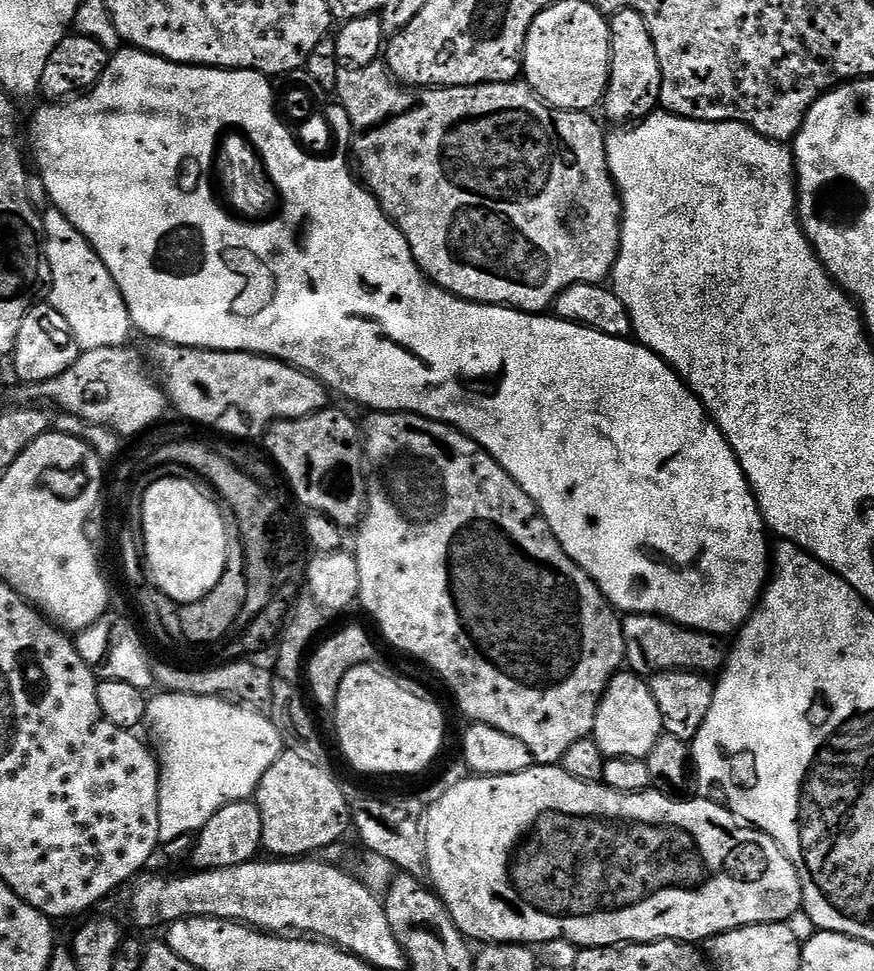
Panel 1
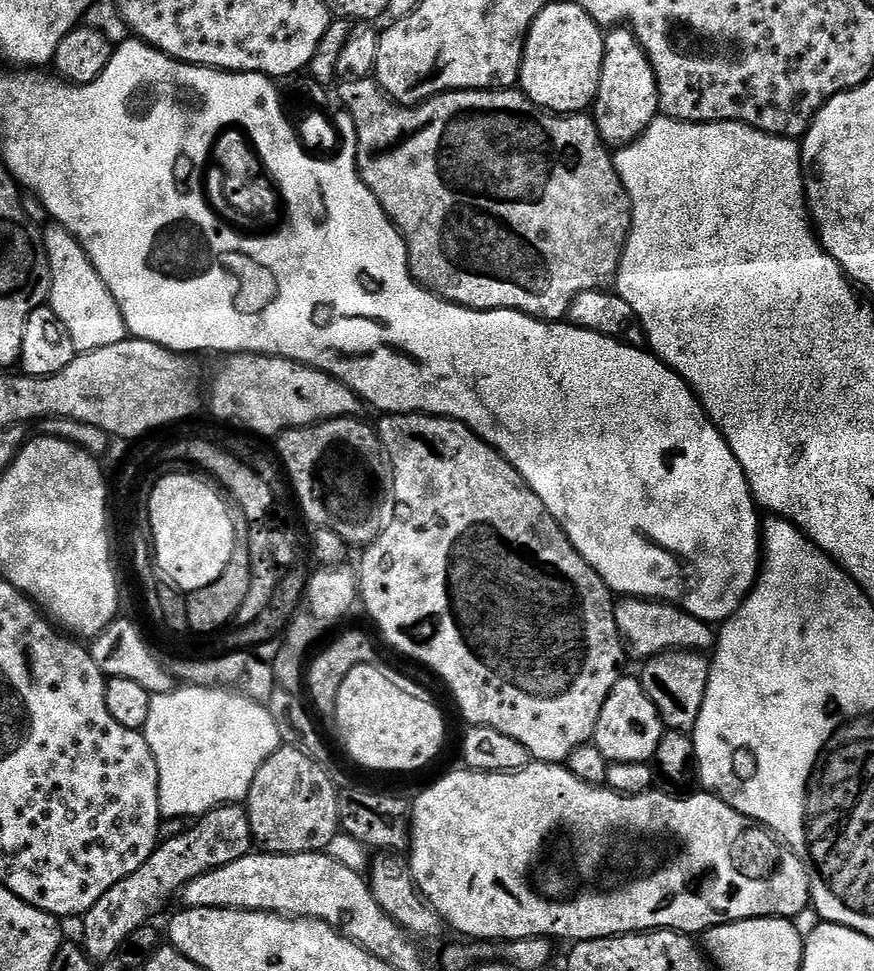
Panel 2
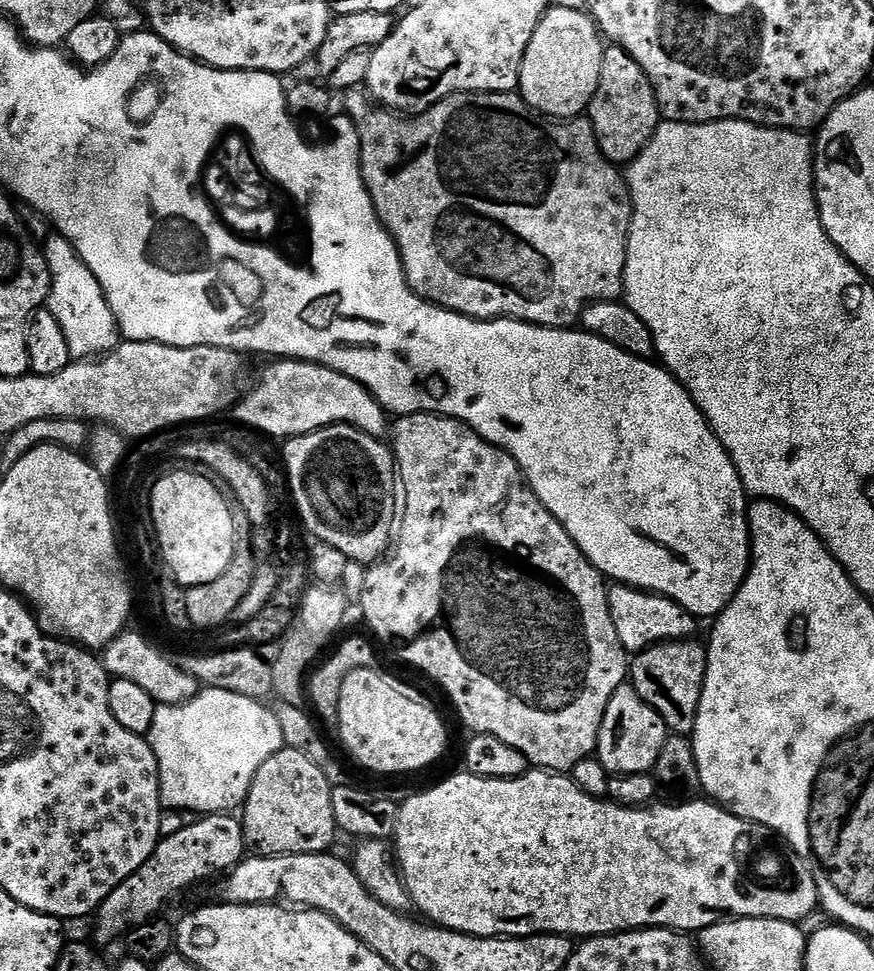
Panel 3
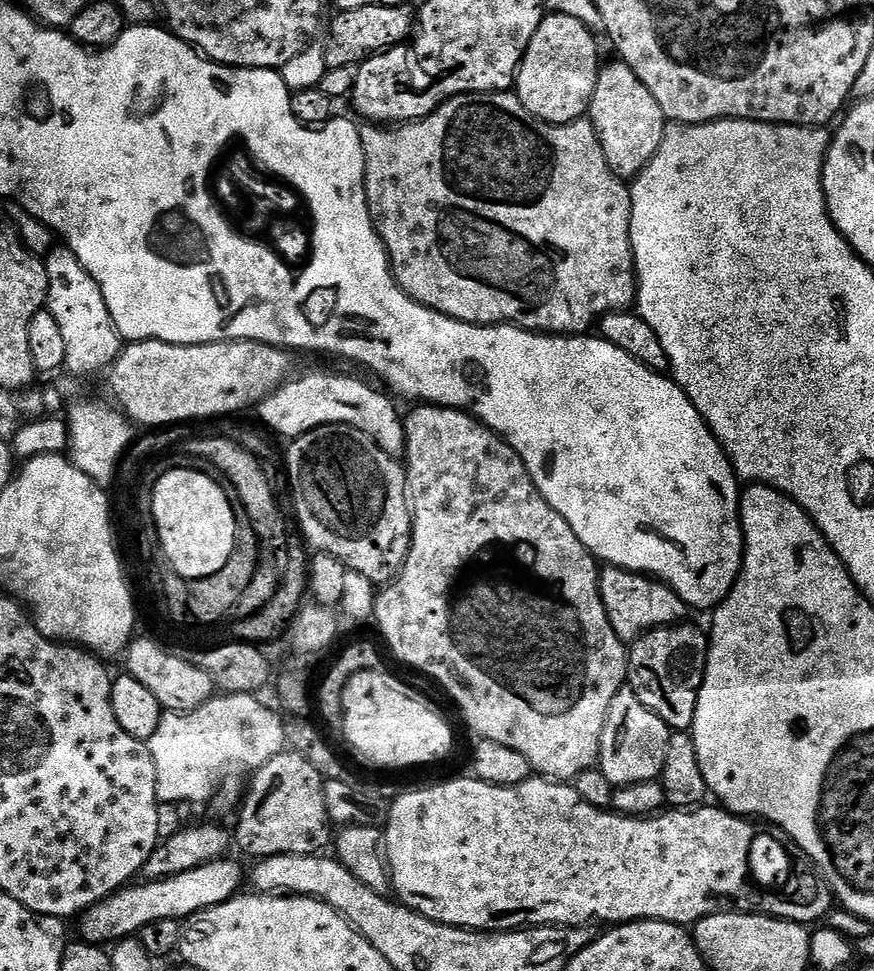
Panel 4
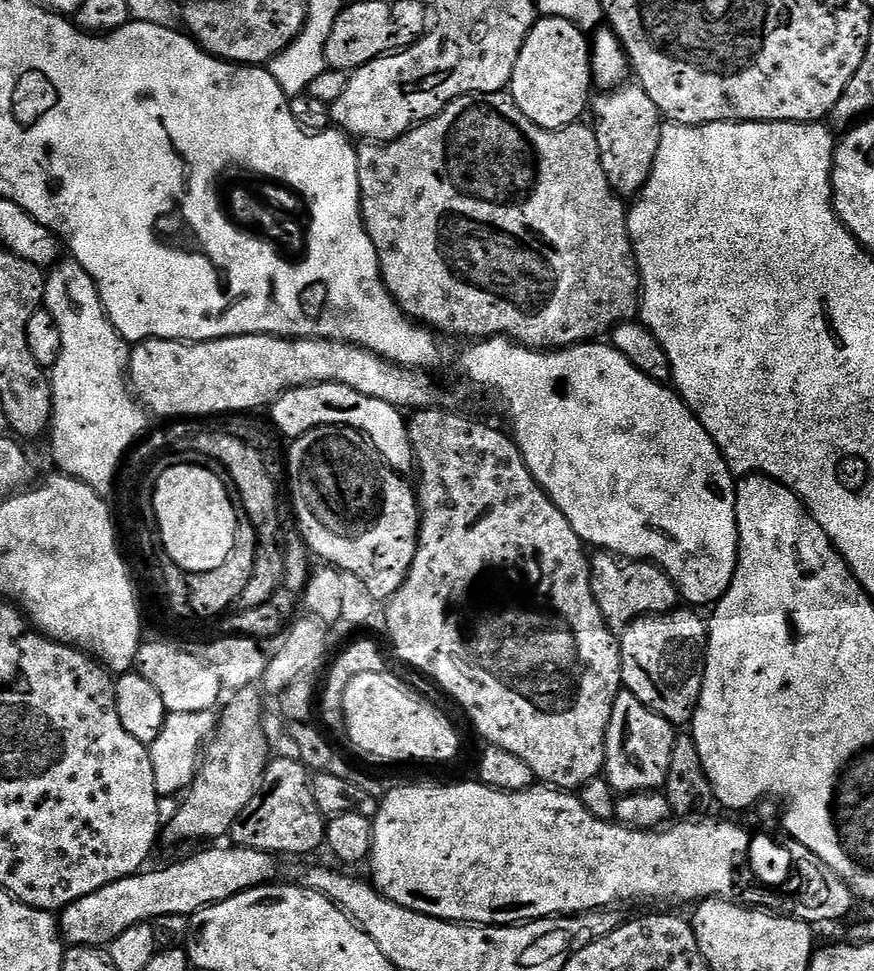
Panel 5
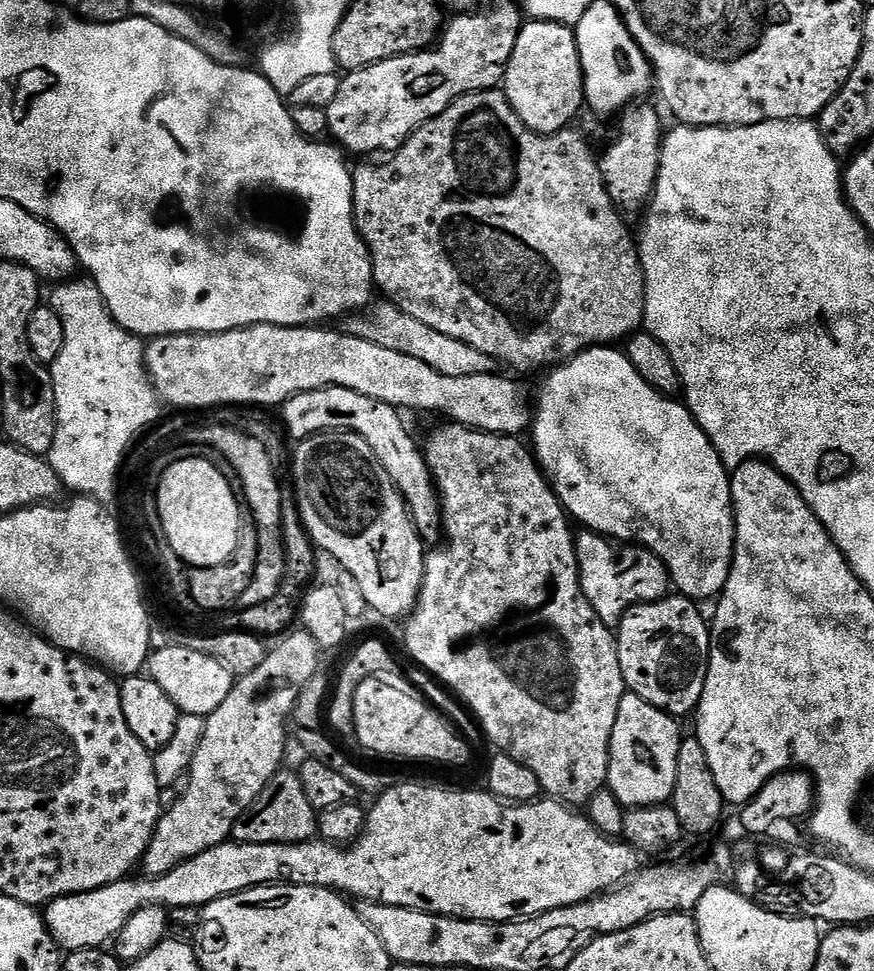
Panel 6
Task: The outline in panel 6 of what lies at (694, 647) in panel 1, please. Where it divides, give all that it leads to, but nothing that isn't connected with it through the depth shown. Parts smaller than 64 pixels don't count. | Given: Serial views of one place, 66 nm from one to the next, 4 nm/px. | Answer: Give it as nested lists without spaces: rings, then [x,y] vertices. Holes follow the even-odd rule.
[[[591,530],[581,533],[581,536],[579,533],[575,537],[580,585],[590,606],[594,606],[594,614],[602,618],[606,627],[613,630],[619,628],[622,618],[634,606],[658,602],[669,595],[668,568],[651,550],[631,542],[613,543],[609,537]]]

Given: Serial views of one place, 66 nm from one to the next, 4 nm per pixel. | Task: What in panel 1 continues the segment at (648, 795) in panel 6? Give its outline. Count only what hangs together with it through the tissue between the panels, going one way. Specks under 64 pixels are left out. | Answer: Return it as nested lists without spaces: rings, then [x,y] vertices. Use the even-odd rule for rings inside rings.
[[[631,670],[617,672],[606,686],[598,706],[598,714],[594,718],[591,739],[595,740],[598,750],[602,750],[602,754],[609,760],[643,760],[648,757],[650,750],[654,750],[662,735],[665,735],[662,714],[658,714],[658,702],[654,702],[649,681]]]

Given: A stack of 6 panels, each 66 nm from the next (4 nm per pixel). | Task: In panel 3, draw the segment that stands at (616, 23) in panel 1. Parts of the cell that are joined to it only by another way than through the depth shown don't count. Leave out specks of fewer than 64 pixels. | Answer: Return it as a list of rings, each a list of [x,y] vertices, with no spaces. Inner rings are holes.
[[[605,47],[598,90],[588,103],[586,119],[592,124],[602,154],[617,166],[631,164],[656,135],[662,123],[656,91],[652,89],[650,78],[646,78],[642,66],[638,66],[624,48]]]

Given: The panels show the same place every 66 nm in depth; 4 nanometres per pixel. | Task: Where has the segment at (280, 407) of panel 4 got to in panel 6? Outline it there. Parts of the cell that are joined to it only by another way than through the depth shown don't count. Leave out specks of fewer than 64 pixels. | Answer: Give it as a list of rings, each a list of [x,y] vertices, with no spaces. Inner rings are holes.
[[[323,388],[290,398],[282,405],[282,412],[283,427],[287,435],[291,439],[293,436],[293,441],[296,442],[329,430],[356,432],[362,438],[366,438],[366,442],[370,442],[370,450],[374,450],[378,462],[382,462],[382,470],[390,474],[390,478],[396,483],[396,489],[404,496],[412,522],[421,537],[431,542],[436,532],[438,536],[438,529],[442,524],[440,493],[436,490],[436,481],[432,479],[432,472],[428,468],[421,445],[418,440],[416,444],[415,438],[408,433],[408,428],[400,417],[403,415],[397,409],[374,398],[354,394],[354,390]]]

